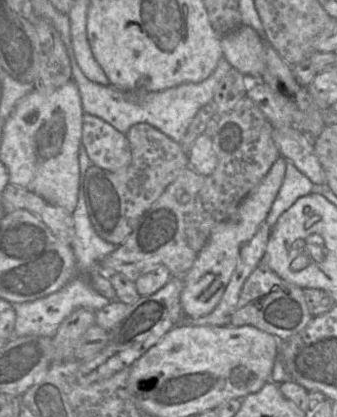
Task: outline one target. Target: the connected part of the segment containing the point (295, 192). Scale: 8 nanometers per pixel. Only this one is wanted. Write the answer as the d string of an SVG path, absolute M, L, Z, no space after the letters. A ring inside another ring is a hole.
M286 160L286 171L283 183L265 219L269 227L273 227L278 218L288 210L300 197L311 194L313 183L301 173L295 165Z

